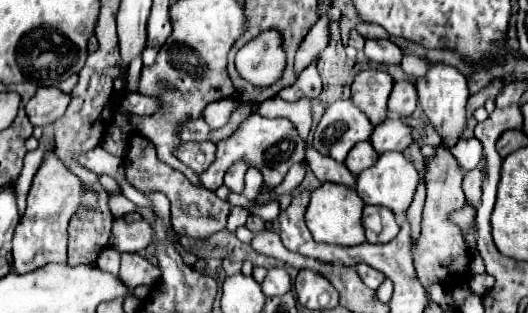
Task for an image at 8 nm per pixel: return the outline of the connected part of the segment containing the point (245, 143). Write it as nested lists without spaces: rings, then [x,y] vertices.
[[[250,114],[250,118],[246,118],[242,122],[242,126],[226,140],[218,142],[218,150],[216,150],[216,160],[214,164],[204,170],[202,174],[198,174],[200,184],[208,190],[216,190],[222,186],[222,178],[226,174],[226,170],[232,166],[232,162],[244,160],[250,166],[258,168],[264,176],[264,184],[268,188],[276,188],[286,172],[290,170],[292,164],[300,164],[304,162],[304,140],[300,138],[298,130],[294,128],[294,124],[286,118],[262,118],[260,114]]]

